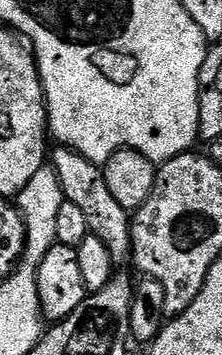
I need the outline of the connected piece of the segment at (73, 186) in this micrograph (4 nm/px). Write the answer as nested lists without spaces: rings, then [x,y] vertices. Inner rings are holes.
[[[60,145],[54,146],[51,151],[51,166],[59,177],[61,192],[65,194],[65,202],[76,205],[87,220],[89,233],[99,237],[103,245],[107,245],[107,253],[111,253],[114,268],[121,269],[125,262],[133,259],[133,225],[131,213],[115,201],[111,188],[105,180],[104,170],[98,164],[87,161],[78,151]]]

